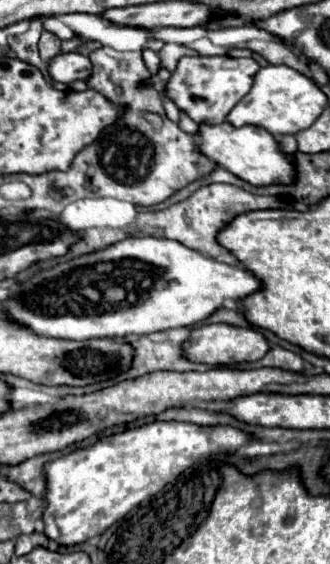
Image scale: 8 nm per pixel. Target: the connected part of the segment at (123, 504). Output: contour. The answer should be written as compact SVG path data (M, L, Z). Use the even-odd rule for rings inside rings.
M153 422L123 434L115 434L103 440L97 440L89 448L79 448L67 456L61 456L45 464L47 474L47 508L43 512L45 536L55 540L61 546L83 544L97 534L103 534L117 520L127 516L137 504L155 496L167 482L173 482L183 470L193 466L197 460L205 460L213 454L235 454L237 448L251 444L255 438L251 432L245 432L235 426L195 426L187 422Z

